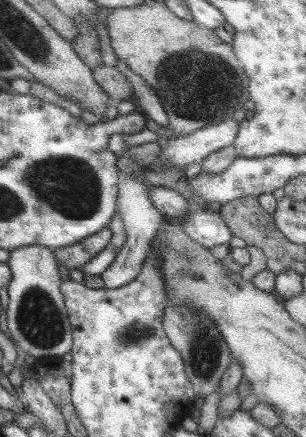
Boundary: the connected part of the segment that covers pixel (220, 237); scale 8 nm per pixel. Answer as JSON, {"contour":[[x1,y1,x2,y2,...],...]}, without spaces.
{"contour":[[202,210,191,212,178,221,178,224,191,240,201,244,203,248,210,249,217,244,228,243,232,237,229,228,218,213]]}

